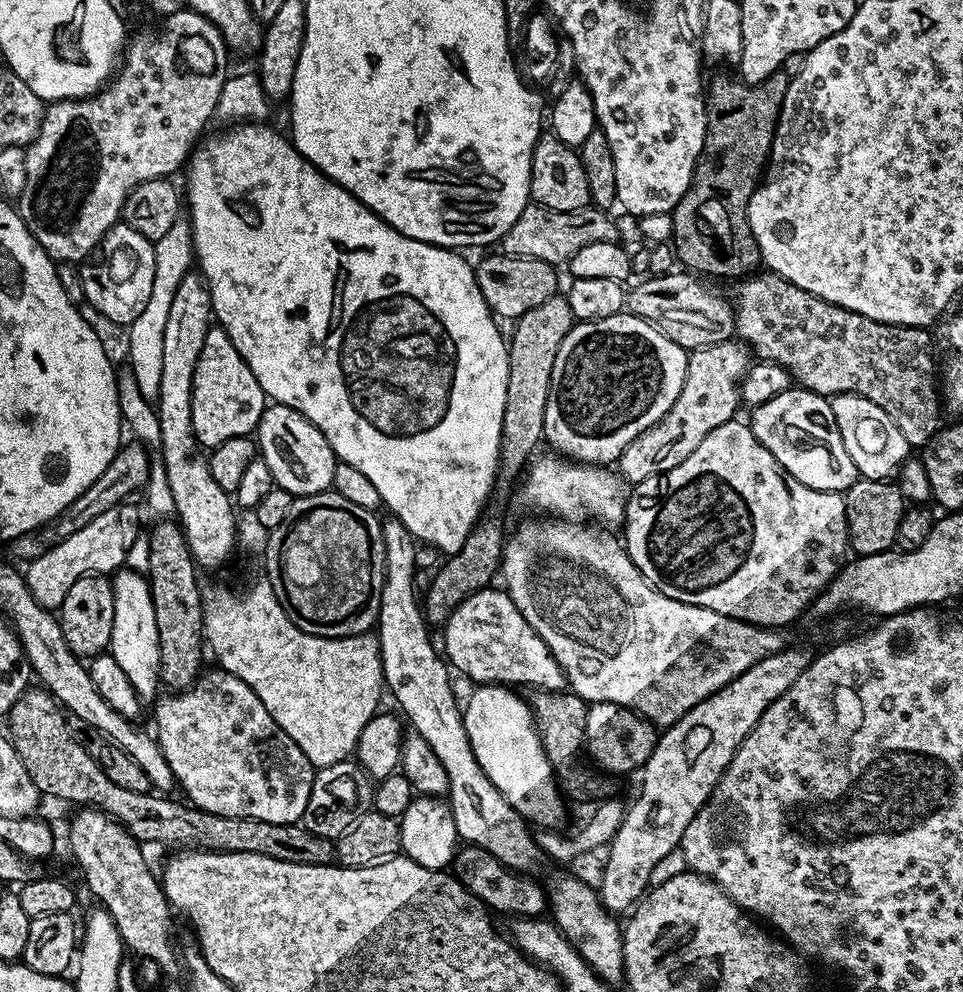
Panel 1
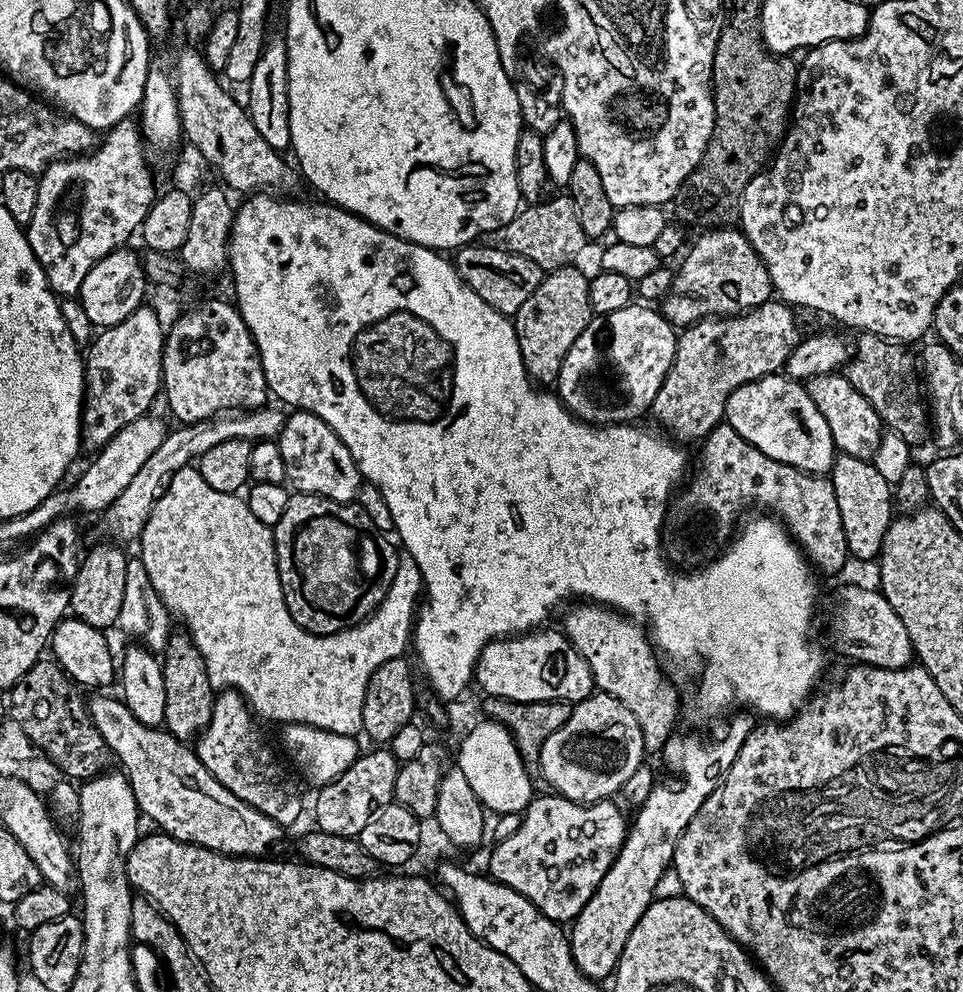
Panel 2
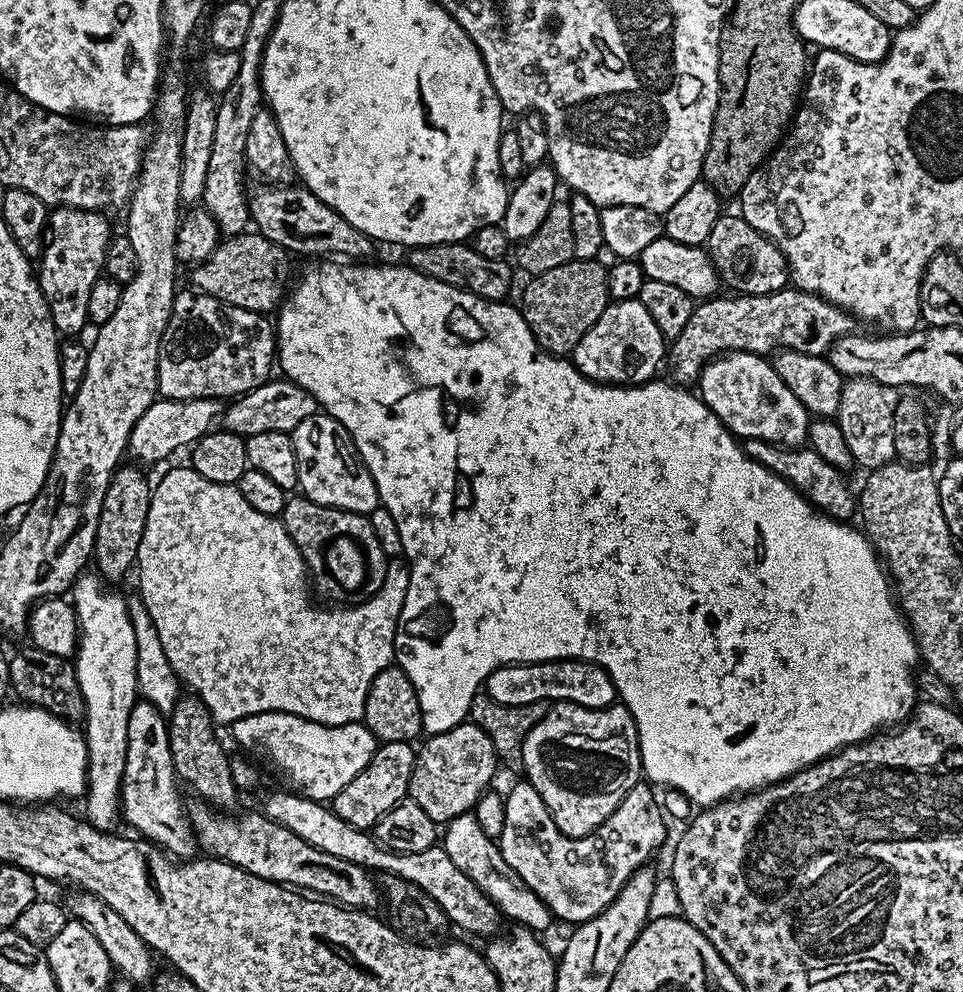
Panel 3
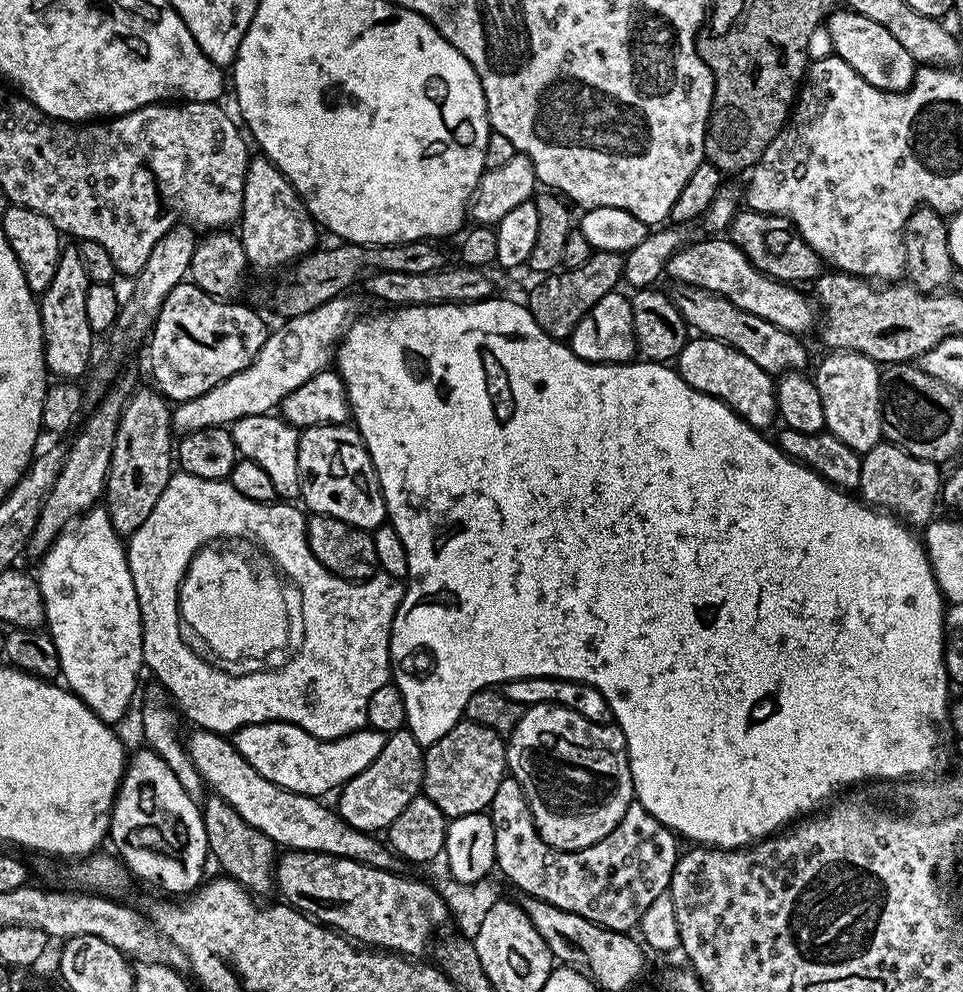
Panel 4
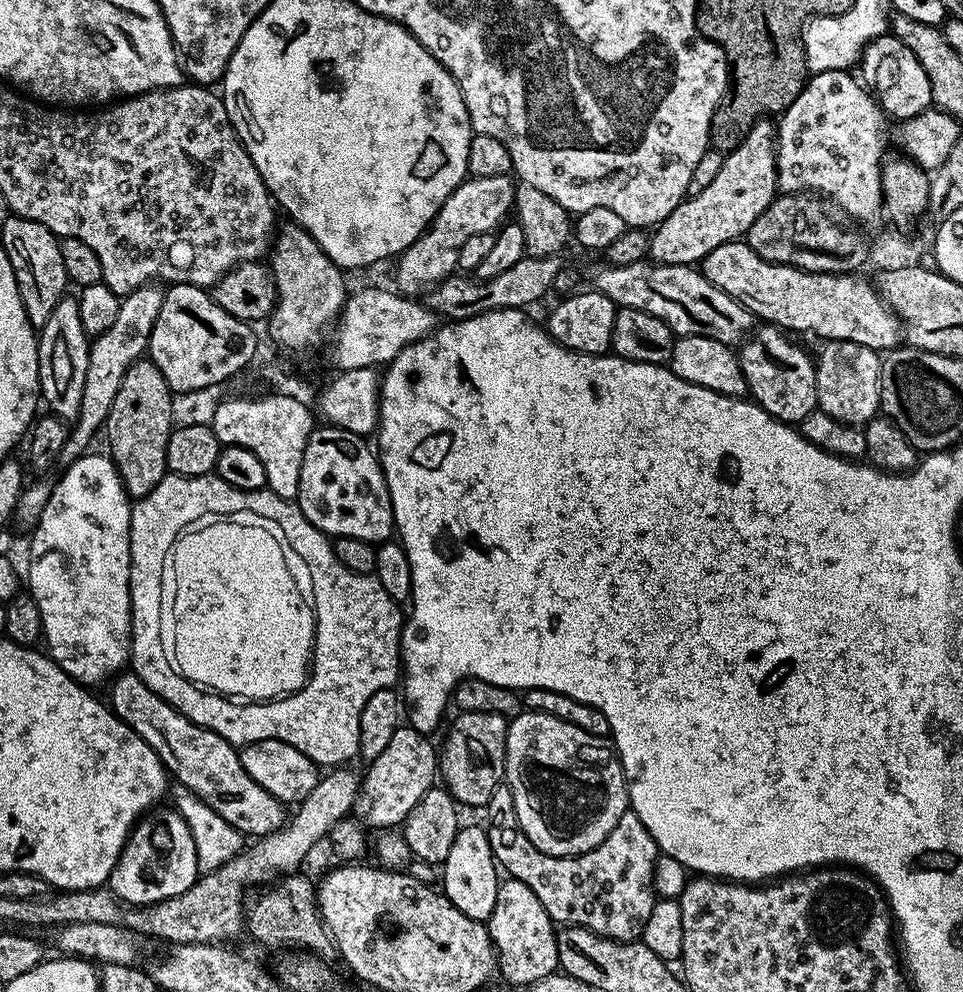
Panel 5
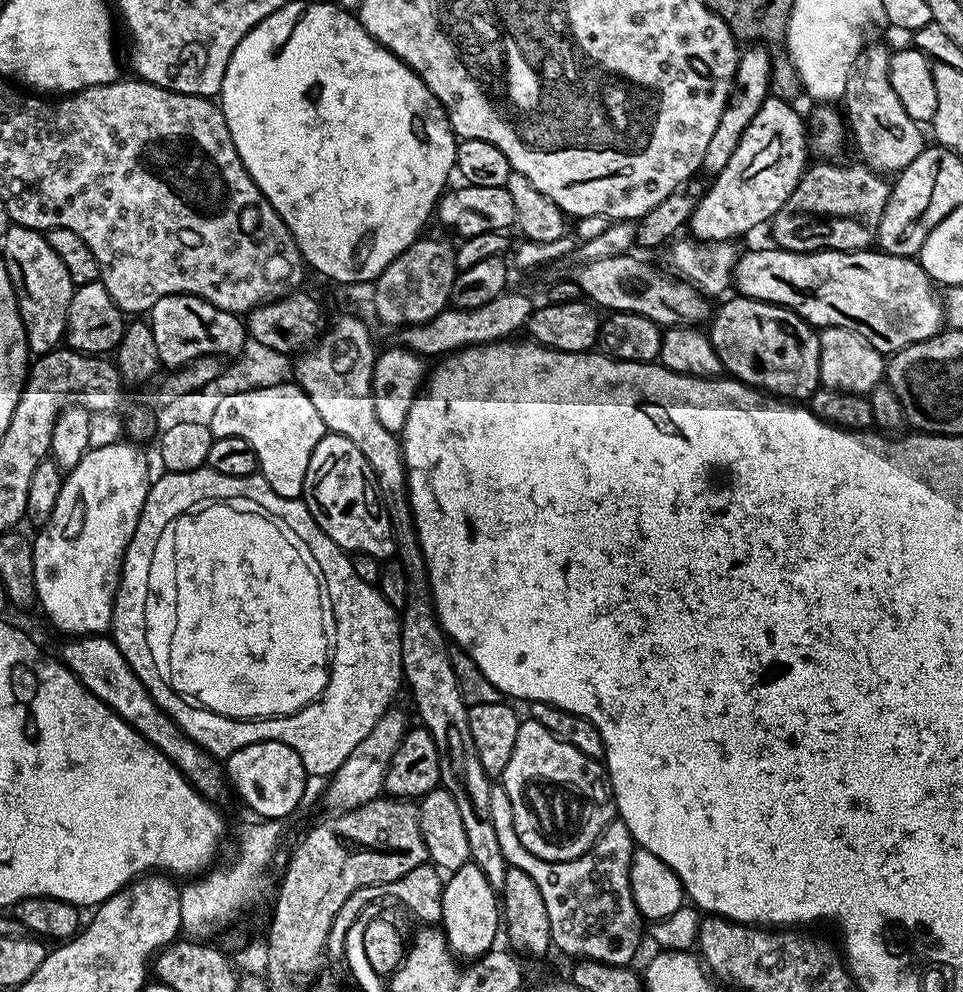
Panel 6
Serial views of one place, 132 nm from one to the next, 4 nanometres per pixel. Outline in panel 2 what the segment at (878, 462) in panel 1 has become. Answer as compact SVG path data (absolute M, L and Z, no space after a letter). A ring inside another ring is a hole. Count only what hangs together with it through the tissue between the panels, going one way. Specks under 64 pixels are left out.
M840 372L818 374L806 381L806 387L814 406L822 410L822 418L826 418L826 426L830 426L837 449L846 456L872 460L880 445L882 421L874 406L870 406L870 402L866 402L866 398L862 398L854 386L850 386L847 375Z

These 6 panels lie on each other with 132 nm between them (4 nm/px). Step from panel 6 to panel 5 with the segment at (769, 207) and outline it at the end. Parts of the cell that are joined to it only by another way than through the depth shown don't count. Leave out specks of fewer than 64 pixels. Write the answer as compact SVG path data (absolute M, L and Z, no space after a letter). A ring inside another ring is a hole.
M765 118L752 127L735 150L725 155L722 170L718 170L714 182L710 182L702 194L688 196L661 224L655 225L648 242L648 256L657 264L699 265L710 250L718 250L718 246L740 240L747 234L750 226L754 226L754 218L758 218L758 214L762 214L762 210L766 210L777 195L776 128L771 119Z

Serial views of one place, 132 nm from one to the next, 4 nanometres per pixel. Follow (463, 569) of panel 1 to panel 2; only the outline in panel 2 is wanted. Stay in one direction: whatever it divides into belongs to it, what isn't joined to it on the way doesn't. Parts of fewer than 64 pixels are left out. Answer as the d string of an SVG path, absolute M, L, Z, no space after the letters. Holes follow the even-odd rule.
M576 266L551 269L538 290L534 290L534 294L530 294L530 298L526 298L525 304L516 311L514 323L518 350L522 354L524 368L537 385L555 385L562 362L566 362L566 354L570 354L570 346L574 346L578 334L582 334L582 330L586 330L592 321L590 276L578 269Z

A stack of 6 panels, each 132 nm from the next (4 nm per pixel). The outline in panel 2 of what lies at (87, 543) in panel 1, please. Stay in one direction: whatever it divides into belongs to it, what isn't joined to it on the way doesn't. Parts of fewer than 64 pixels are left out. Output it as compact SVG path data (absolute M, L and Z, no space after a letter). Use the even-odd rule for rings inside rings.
M265 406L262 408L250 408L247 410L233 410L219 416L211 416L202 422L193 424L180 424L176 429L169 431L165 435L162 446L154 450L154 455L142 465L142 470L134 474L130 481L130 486L114 498L114 502L102 514L102 520L108 527L108 532L113 541L125 542L124 540L139 541L142 530L150 518L152 508L156 505L156 500L167 488L172 480L172 475L189 462L199 461L206 450L218 446L218 442L230 442L230 438L242 438L243 440L276 440L280 431L284 429L285 413L280 413L279 407Z

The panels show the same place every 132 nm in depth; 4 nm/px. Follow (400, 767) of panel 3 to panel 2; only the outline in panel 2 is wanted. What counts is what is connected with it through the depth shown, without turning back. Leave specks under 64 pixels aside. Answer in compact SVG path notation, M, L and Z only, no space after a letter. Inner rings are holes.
M373 747L373 752L357 755L356 761L338 778L319 785L316 796L316 824L326 834L359 837L362 826L370 822L370 814L382 806L393 803L394 782L398 779L401 763L387 747Z

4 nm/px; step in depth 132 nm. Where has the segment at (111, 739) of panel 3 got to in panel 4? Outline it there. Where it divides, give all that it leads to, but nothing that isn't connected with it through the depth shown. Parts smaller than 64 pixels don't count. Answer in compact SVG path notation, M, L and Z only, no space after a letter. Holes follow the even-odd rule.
M97 506L76 517L39 560L38 579L44 599L46 631L52 637L54 646L58 646L63 683L98 719L105 724L115 725L116 720L127 714L132 695L136 692L140 668L142 672L145 667L142 618L125 541L114 530L107 508Z

